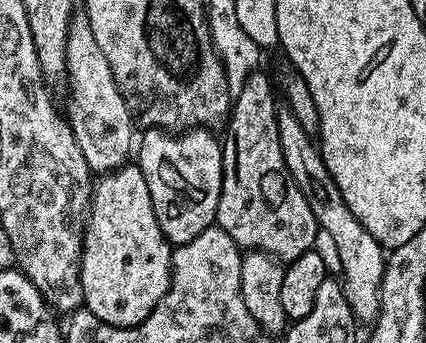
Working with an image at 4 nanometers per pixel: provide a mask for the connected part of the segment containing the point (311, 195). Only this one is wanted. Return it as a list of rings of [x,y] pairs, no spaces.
[[[280,105],[276,109],[276,120],[278,145],[282,145],[286,169],[298,185],[302,197],[306,197],[306,205],[310,205],[310,213],[314,213],[317,228],[323,234],[324,231],[328,234],[328,239],[336,250],[346,301],[361,324],[375,324],[376,318],[380,315],[380,286],[386,262],[385,248],[381,247],[374,237],[370,237],[370,233],[366,233],[358,217],[350,213],[350,205],[342,201],[342,193],[338,193],[338,185],[334,185],[334,177],[330,177],[326,161],[322,161],[319,146],[314,142],[313,136],[308,135],[306,129],[302,129],[302,125],[298,125],[298,117],[294,117],[294,113],[290,113],[288,107]]]

